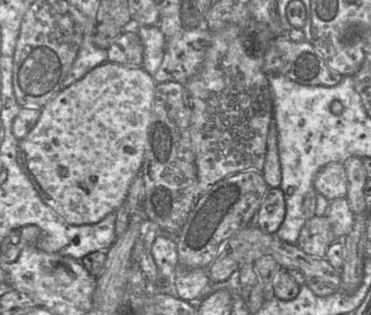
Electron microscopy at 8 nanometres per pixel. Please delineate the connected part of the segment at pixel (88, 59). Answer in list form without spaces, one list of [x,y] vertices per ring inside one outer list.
[[[86,18],[85,35],[78,54],[62,83],[62,88],[66,88],[74,82],[83,78],[95,67],[108,62],[107,49],[98,48],[94,44],[94,28],[98,23],[89,21]]]

